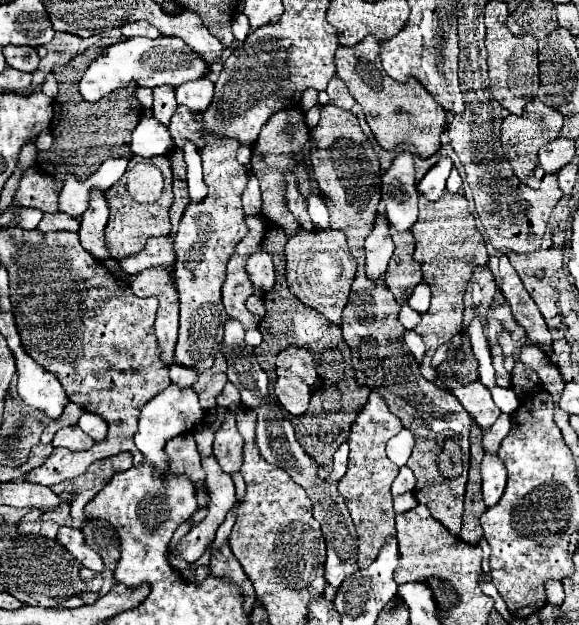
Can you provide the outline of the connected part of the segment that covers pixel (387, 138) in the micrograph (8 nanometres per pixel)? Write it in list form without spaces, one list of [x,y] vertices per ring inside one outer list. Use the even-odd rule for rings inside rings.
[[[374,36],[364,38],[360,44],[336,50],[336,76],[340,76],[354,100],[362,106],[366,122],[384,150],[392,150],[398,144],[412,144],[420,158],[430,158],[440,150],[440,136],[446,130],[446,112],[444,108],[422,88],[422,84],[410,78],[406,84],[394,82],[380,64],[380,46],[382,42]]]

